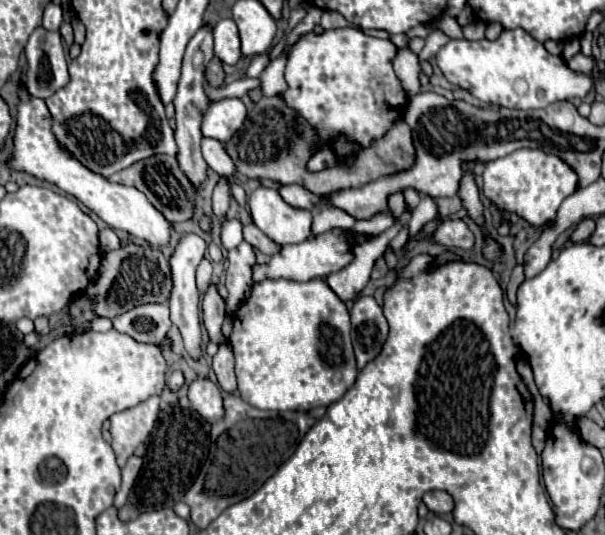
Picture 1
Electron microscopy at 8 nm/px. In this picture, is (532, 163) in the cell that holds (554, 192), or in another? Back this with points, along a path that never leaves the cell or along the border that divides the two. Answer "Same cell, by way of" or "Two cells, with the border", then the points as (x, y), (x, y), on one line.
Same cell, by way of (553, 184), (545, 182)

